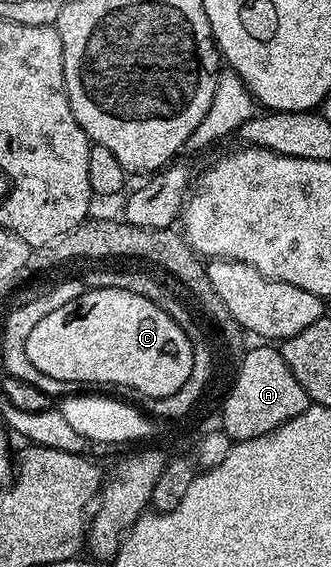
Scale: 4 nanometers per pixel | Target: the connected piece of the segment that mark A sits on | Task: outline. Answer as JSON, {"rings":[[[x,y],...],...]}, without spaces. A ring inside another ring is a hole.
{"rings":[[[257,344],[247,349],[245,357],[240,359],[237,375],[233,378],[233,387],[221,406],[220,429],[233,442],[251,440],[255,436],[263,436],[279,424],[299,416],[310,406],[307,392],[295,380],[291,368],[283,360],[280,349],[273,344]]]}

